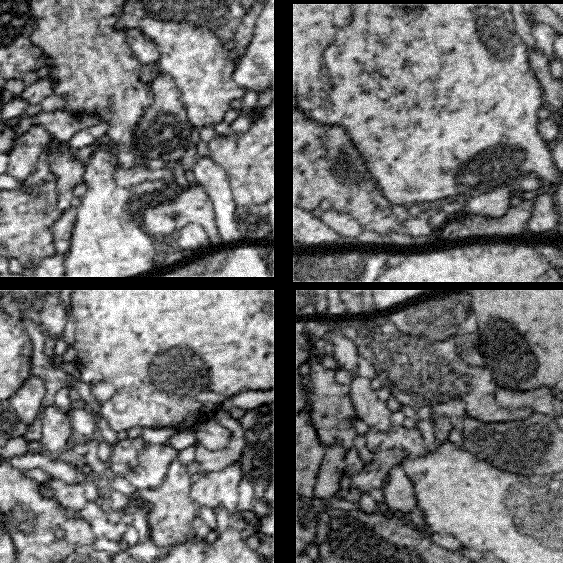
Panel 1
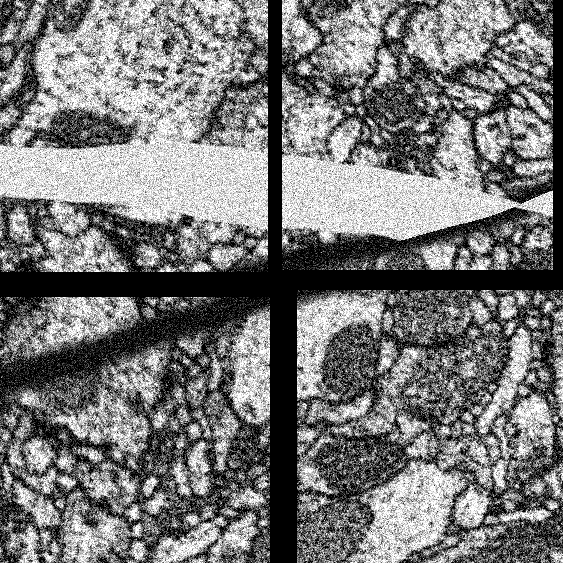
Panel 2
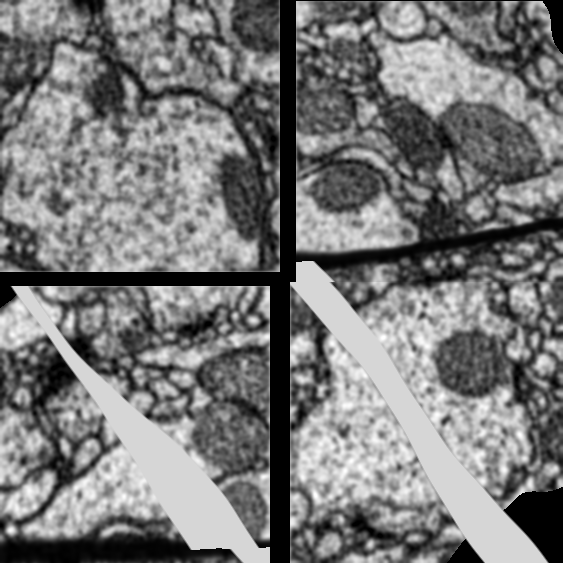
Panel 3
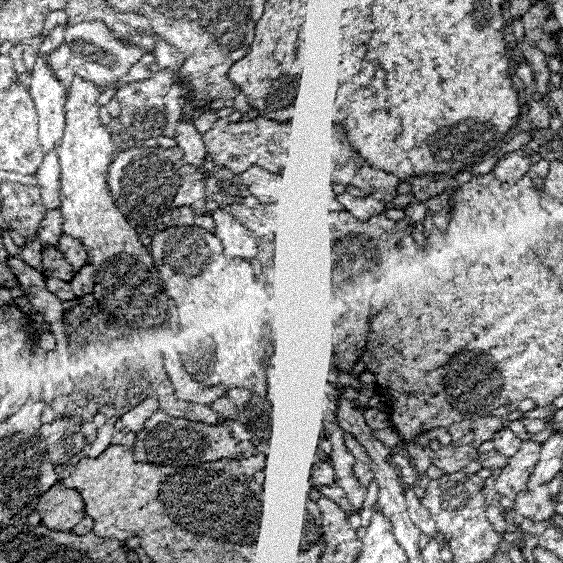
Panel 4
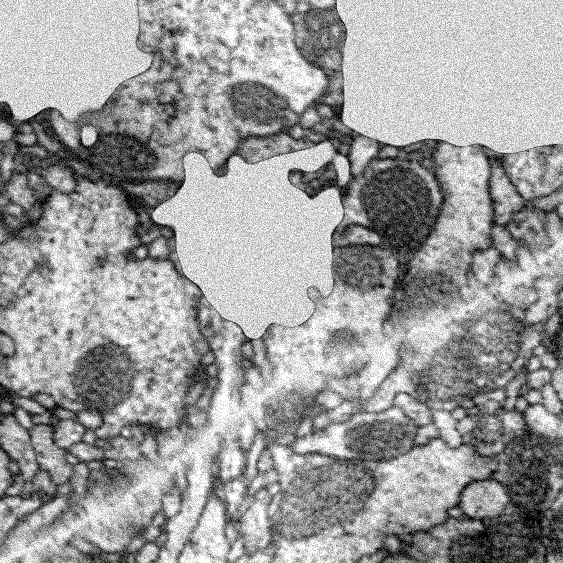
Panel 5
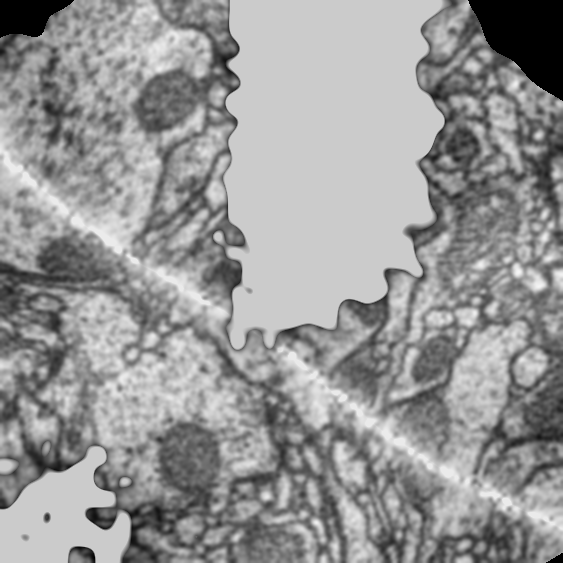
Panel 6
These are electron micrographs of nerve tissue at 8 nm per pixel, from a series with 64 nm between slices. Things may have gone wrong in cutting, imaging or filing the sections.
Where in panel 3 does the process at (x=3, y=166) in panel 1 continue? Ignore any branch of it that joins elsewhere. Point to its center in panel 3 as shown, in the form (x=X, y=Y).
(x=23, y=395)

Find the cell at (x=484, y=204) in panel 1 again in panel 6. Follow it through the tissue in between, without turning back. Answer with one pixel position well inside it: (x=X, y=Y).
(x=45, y=304)

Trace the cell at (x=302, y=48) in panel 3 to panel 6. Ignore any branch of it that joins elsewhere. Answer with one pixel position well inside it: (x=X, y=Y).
(x=502, y=117)

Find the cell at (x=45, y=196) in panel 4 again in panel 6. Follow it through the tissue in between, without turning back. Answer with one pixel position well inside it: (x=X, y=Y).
(x=427, y=78)

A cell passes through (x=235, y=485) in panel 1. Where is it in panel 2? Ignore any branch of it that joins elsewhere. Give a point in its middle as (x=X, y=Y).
(x=44, y=514)

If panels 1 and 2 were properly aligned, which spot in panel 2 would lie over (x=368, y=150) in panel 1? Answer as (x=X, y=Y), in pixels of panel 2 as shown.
(x=200, y=105)

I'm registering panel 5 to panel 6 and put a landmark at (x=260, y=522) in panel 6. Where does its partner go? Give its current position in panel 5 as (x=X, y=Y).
(x=130, y=465)

